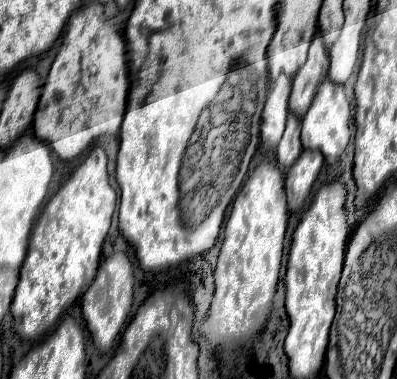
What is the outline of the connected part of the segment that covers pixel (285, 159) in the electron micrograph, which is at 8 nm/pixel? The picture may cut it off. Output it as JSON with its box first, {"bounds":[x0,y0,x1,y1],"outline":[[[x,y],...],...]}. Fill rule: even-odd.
{"bounds":[277,112,303,172],"outline":[[[291,112],[281,144],[277,146],[277,164],[283,172],[287,172],[303,152],[299,136],[301,136],[301,120]]]}

